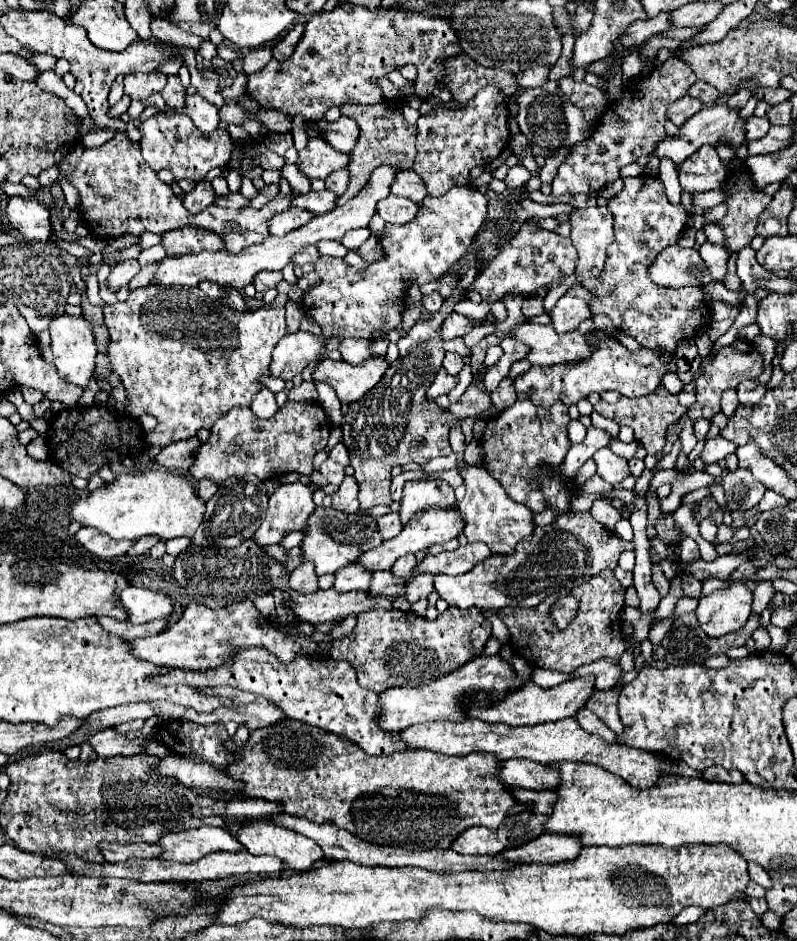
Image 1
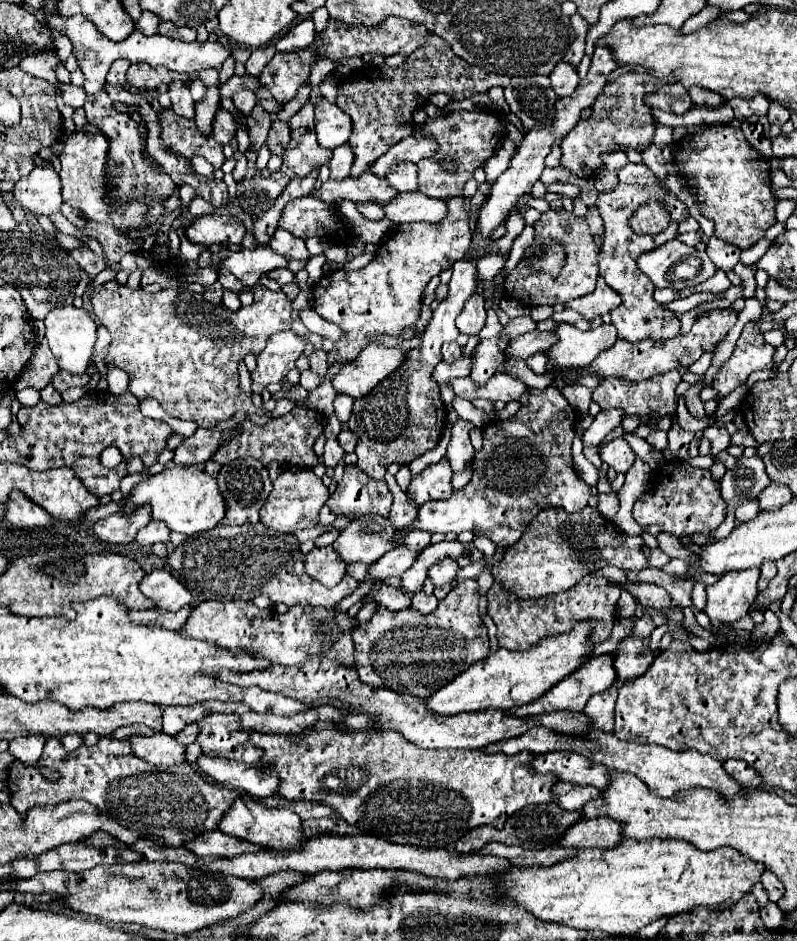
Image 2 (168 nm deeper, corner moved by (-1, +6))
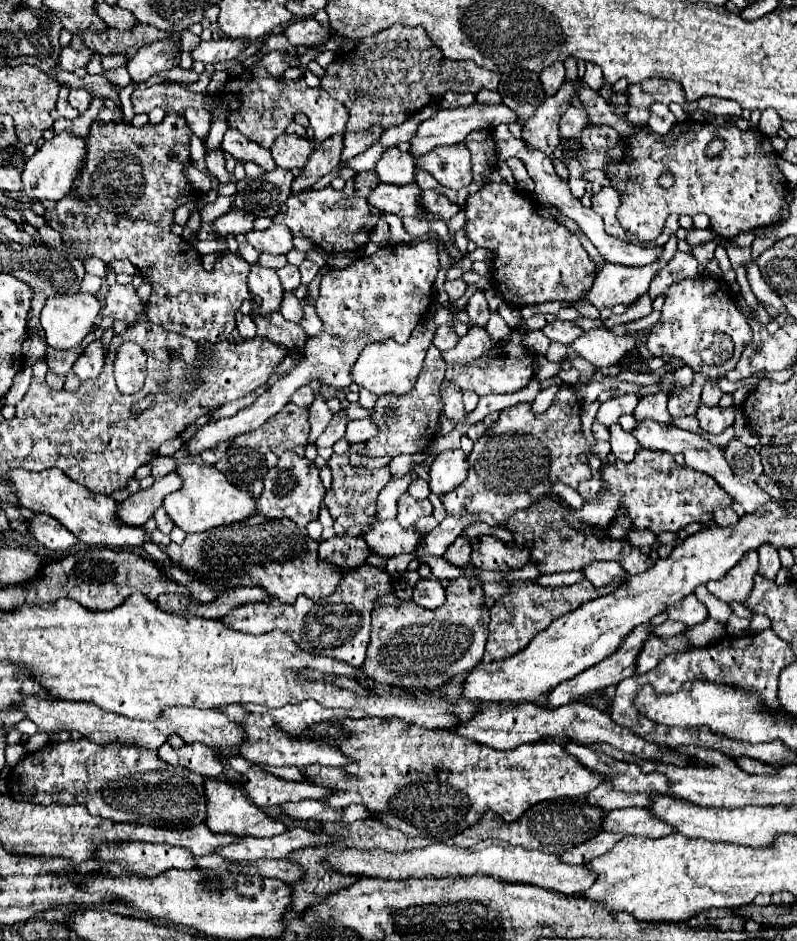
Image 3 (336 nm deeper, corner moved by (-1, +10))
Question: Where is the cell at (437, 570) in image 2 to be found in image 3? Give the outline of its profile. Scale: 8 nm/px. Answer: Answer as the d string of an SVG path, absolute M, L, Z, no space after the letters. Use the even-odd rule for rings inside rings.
M458 536L458 538L454 540L454 544L448 546L448 550L446 550L446 554L444 554L442 558L444 558L446 562L454 564L456 568L464 568L464 566L470 562L470 540Z

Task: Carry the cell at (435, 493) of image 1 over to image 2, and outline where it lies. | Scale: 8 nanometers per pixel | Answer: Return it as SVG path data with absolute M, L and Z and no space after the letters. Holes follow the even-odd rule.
M446 458L424 468L410 482L410 496L418 506L428 500L446 500L454 492L452 488L452 468Z

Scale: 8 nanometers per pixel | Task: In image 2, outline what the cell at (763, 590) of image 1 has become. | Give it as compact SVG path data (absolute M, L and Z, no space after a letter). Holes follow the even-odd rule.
M766 560L766 562L762 562L760 570L762 570L762 574L760 574L758 590L766 590L768 582L770 582L770 580L776 576L776 564L774 564L774 562L770 562L770 560Z

